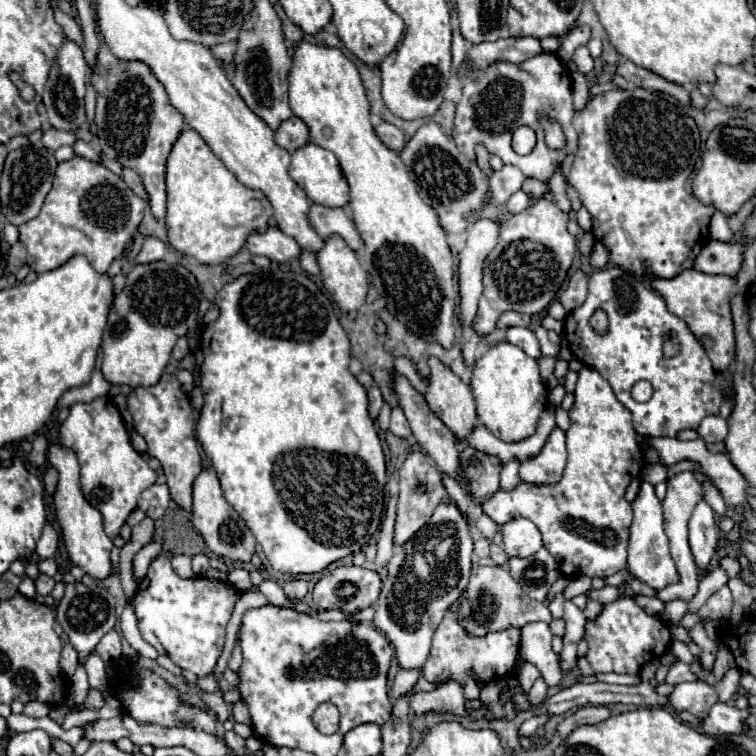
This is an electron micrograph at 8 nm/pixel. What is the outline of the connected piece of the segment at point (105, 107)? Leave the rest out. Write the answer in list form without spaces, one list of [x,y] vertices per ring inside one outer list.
[[[102,44],[98,54],[98,66],[92,72],[92,84],[98,92],[96,102],[96,126],[102,152],[108,158],[118,160],[138,172],[148,192],[152,214],[158,222],[166,216],[166,186],[164,170],[166,156],[170,154],[176,136],[184,130],[184,118],[170,106],[164,86],[152,76],[150,68],[140,62],[120,62]]]

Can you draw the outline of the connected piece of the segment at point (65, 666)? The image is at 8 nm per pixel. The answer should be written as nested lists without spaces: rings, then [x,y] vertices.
[[[66,644],[64,650],[62,650],[60,668],[62,668],[62,672],[64,672],[68,678],[72,678],[74,672],[76,672],[76,668],[78,668],[78,652],[76,652],[70,644]]]

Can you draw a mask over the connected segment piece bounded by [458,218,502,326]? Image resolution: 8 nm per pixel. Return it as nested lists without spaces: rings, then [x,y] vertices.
[[[476,220],[466,234],[466,246],[458,254],[460,266],[460,316],[464,326],[472,326],[482,292],[482,264],[498,242],[502,224],[496,220]]]

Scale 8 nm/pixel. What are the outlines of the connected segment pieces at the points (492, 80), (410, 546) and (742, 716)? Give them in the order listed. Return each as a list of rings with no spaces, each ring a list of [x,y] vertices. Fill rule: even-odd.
[[[544,52],[540,56],[534,56],[532,62],[522,64],[498,60],[486,66],[484,70],[466,72],[462,76],[462,84],[462,100],[456,106],[452,138],[460,152],[470,160],[474,160],[474,144],[482,142],[488,152],[498,154],[504,164],[514,164],[524,172],[524,176],[534,176],[546,182],[548,176],[552,176],[552,168],[556,168],[556,160],[562,162],[568,154],[576,152],[578,136],[572,128],[572,80],[566,64],[562,66],[556,54]],[[542,118],[548,118],[550,122],[558,122],[562,126],[566,136],[564,148],[548,148],[544,140]],[[522,124],[532,126],[538,134],[538,144],[528,156],[518,156],[510,146],[512,132]]]
[[[440,504],[430,522],[420,528],[420,532],[408,540],[404,546],[394,550],[394,556],[388,562],[388,576],[382,582],[382,592],[376,604],[376,614],[374,614],[374,626],[380,628],[386,638],[392,642],[396,648],[396,658],[398,666],[404,670],[422,670],[424,662],[430,652],[430,640],[438,624],[442,622],[444,612],[448,606],[466,590],[468,586],[468,576],[470,576],[470,564],[472,564],[472,538],[470,538],[470,528],[462,514],[458,512],[456,504]]]
[[[714,704],[710,712],[700,720],[698,728],[710,736],[718,734],[740,734],[742,722],[748,718],[748,710],[738,710],[728,704]]]

